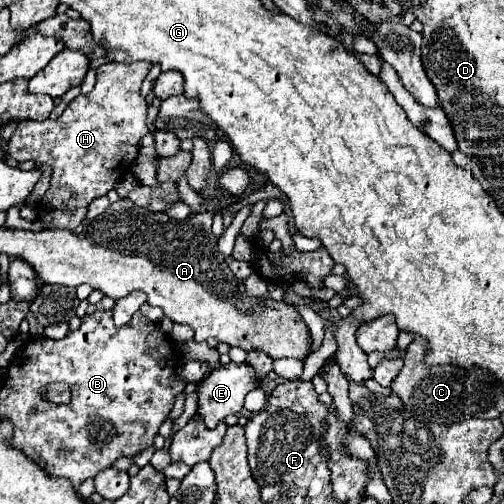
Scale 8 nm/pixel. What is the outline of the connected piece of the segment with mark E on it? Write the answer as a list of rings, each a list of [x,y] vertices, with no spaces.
[[[249,364],[217,366],[197,388],[197,414],[207,428],[215,428],[225,416],[239,414],[245,396],[255,388],[255,370]]]

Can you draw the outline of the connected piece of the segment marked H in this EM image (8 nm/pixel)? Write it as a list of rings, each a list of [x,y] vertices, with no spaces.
[[[107,62],[97,68],[97,84],[87,96],[77,96],[69,108],[63,112],[59,120],[45,120],[45,122],[31,122],[23,120],[17,124],[11,140],[9,140],[9,156],[13,160],[35,160],[47,162],[53,168],[51,188],[39,202],[39,220],[43,228],[67,228],[75,230],[75,226],[85,218],[87,206],[91,200],[105,196],[113,184],[123,178],[139,154],[139,140],[149,132],[147,130],[147,102],[141,98],[139,90],[149,74],[151,64],[147,62],[133,62],[131,66]]]

